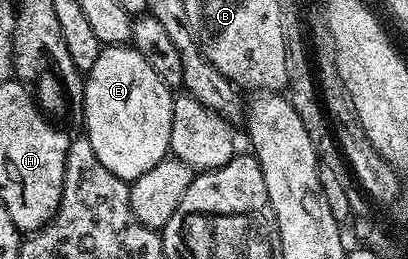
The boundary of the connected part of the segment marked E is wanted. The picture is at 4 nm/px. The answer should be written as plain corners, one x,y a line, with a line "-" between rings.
108,45
101,50
98,61
94,61
91,71
87,72
84,84
84,123
88,126
86,138
94,145
94,153
110,173
120,179
137,179
146,169
154,169
169,154
170,129
172,128
173,92
154,73
140,52
128,45

